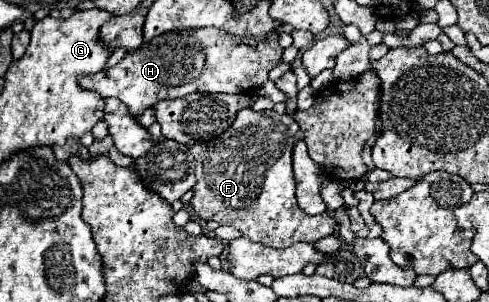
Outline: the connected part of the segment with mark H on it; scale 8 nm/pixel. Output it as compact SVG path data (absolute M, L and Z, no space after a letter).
M213 27L167 31L143 43L141 49L125 55L117 65L95 75L81 75L79 85L103 97L121 99L129 113L139 117L145 109L163 99L185 97L193 91L241 95L257 89L269 79L267 73L281 63L281 55L283 47L279 45L279 33L269 33L257 45L247 45L245 37L233 37Z

